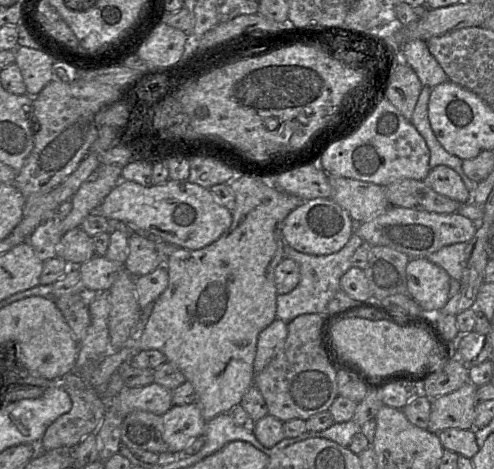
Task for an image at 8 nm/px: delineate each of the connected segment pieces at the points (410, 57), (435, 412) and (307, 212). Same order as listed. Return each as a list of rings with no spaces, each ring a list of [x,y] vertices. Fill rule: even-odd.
[[[412,40],[403,45],[400,59],[417,74],[423,86],[433,88],[448,80],[448,77],[430,53],[426,41]]]
[[[469,381],[456,391],[431,399],[427,430],[439,433],[448,428],[474,429],[476,389]]]
[[[331,198],[304,201],[291,211],[282,223],[282,236],[286,244],[298,252],[310,255],[327,255],[338,252],[351,237],[352,218]]]

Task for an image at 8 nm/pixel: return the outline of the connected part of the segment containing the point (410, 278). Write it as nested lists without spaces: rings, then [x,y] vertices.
[[[411,258],[406,267],[409,296],[423,311],[438,311],[449,299],[451,277],[426,258]]]

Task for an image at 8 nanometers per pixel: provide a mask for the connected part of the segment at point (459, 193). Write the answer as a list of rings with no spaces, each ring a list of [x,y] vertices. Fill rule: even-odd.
[[[438,165],[432,168],[423,182],[438,194],[449,197],[460,204],[469,200],[469,192],[461,177],[452,168]]]

